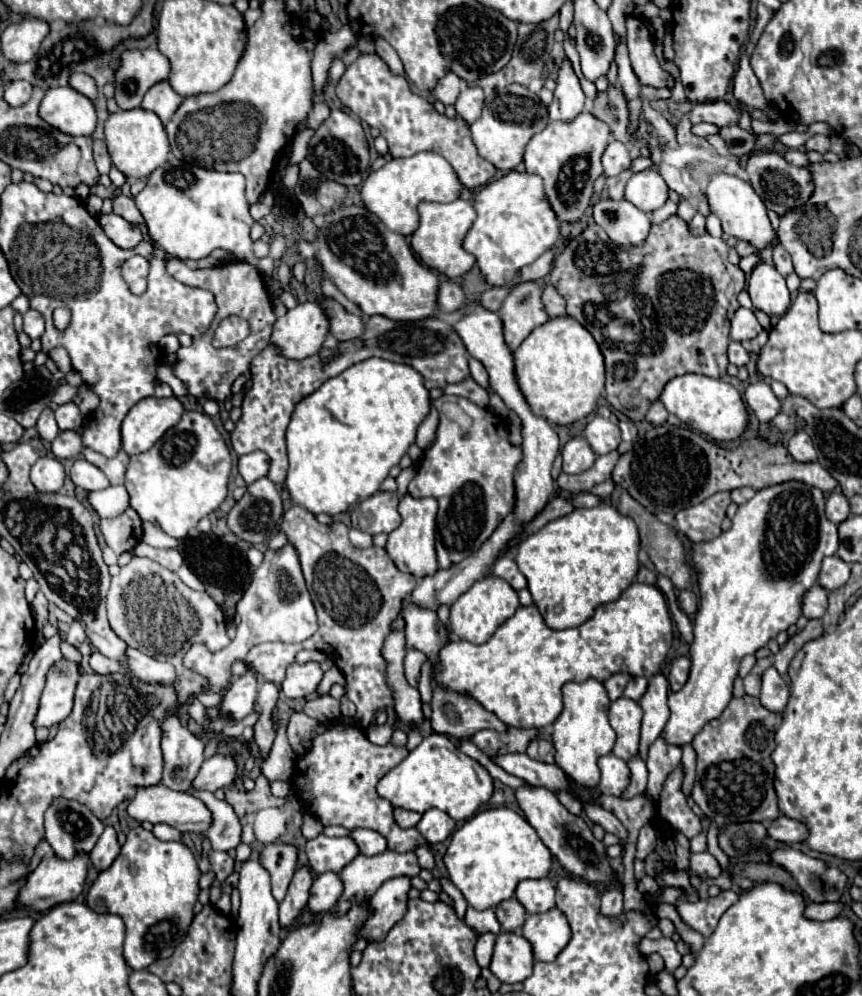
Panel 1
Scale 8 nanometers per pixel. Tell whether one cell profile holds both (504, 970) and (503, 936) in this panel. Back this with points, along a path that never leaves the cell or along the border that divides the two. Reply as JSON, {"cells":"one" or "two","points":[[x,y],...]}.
{"cells":"one","points":[[503,968]]}

